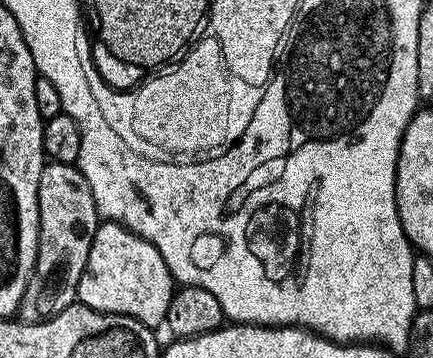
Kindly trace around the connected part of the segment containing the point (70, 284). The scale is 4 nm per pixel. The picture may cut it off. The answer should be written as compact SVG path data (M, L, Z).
M49 161L42 168L42 176L38 180L38 216L40 231L36 263L26 284L26 292L22 292L18 311L19 321L22 322L45 322L58 316L58 312L70 308L76 302L78 280L82 280L82 272L86 268L86 256L90 256L90 244L94 240L94 232L102 221L96 212L94 192L90 192L90 184L86 184L86 176L80 171L79 166Z

